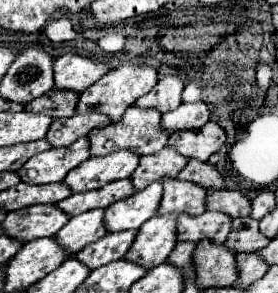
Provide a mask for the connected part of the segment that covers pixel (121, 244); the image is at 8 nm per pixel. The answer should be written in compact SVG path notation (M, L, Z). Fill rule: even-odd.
M135 229L133 231L121 231L121 233L107 233L99 241L81 249L75 257L93 271L101 265L115 261L115 259L123 259L131 247L135 235L137 235Z

